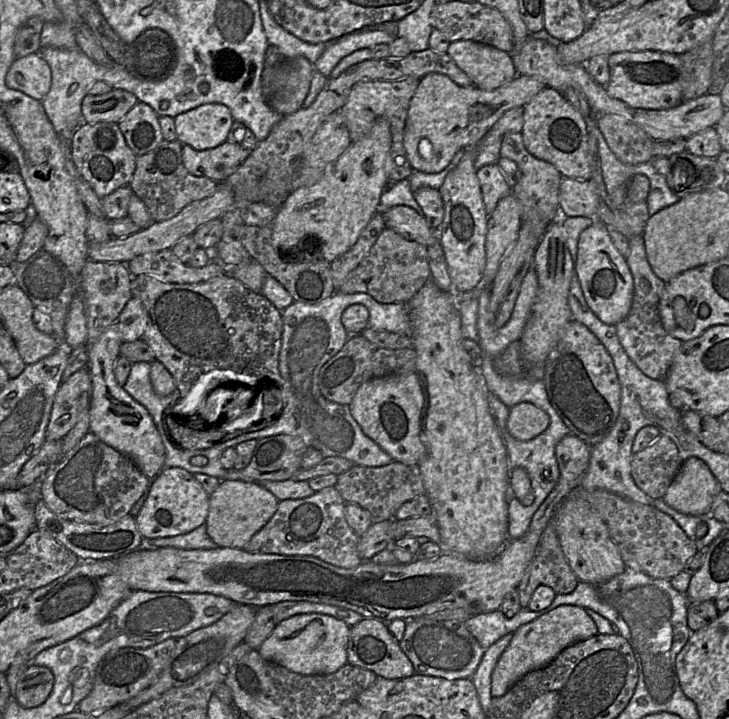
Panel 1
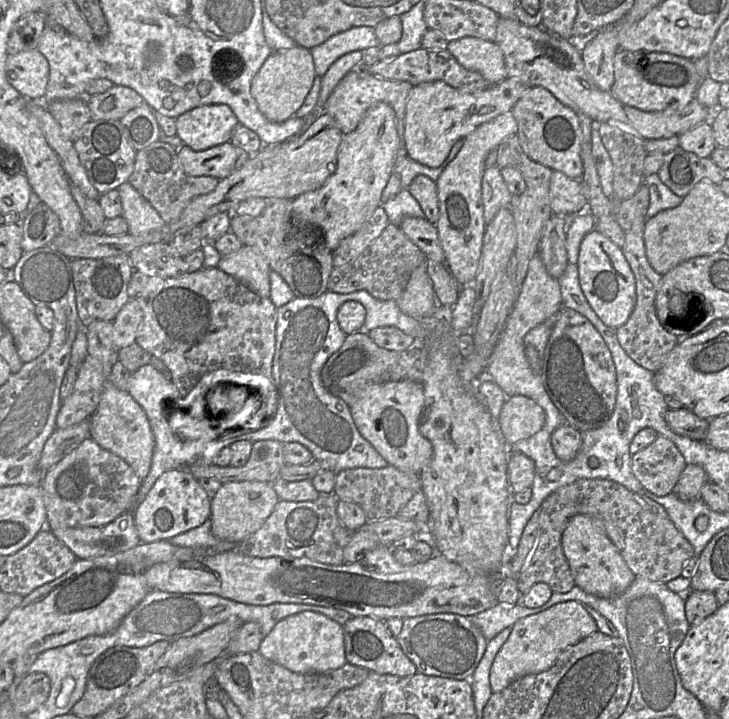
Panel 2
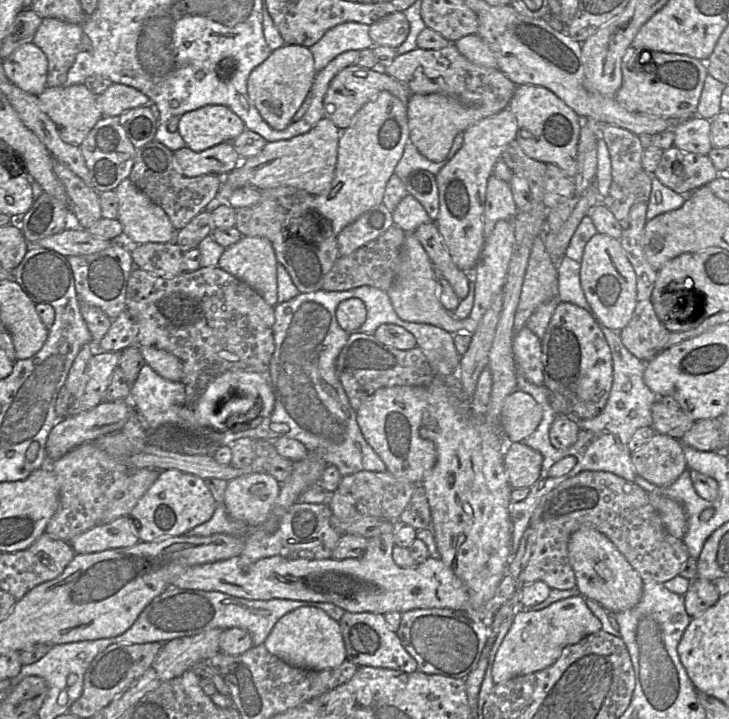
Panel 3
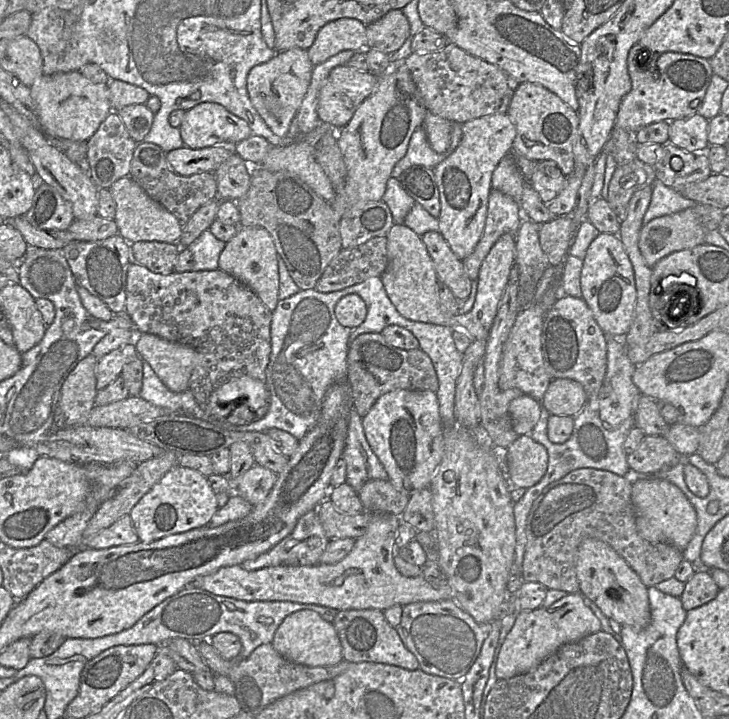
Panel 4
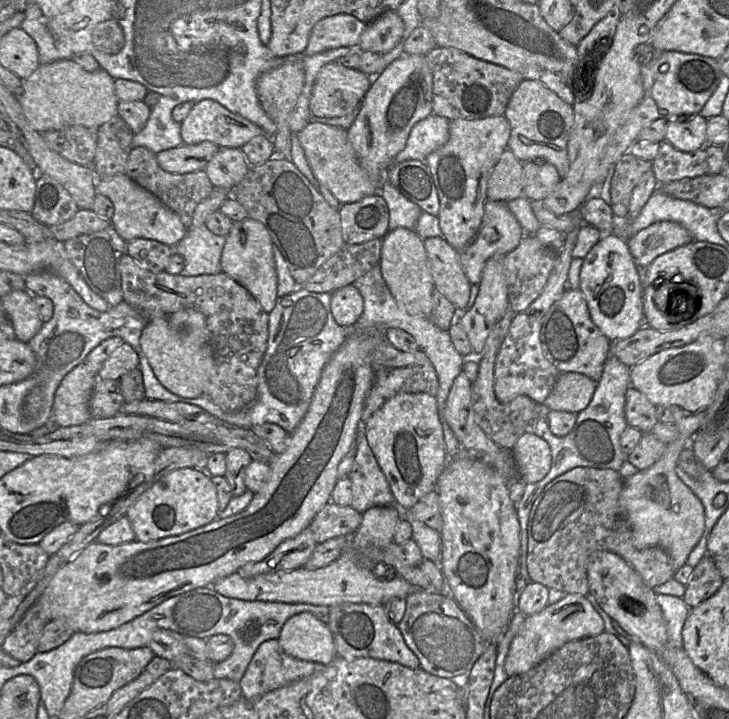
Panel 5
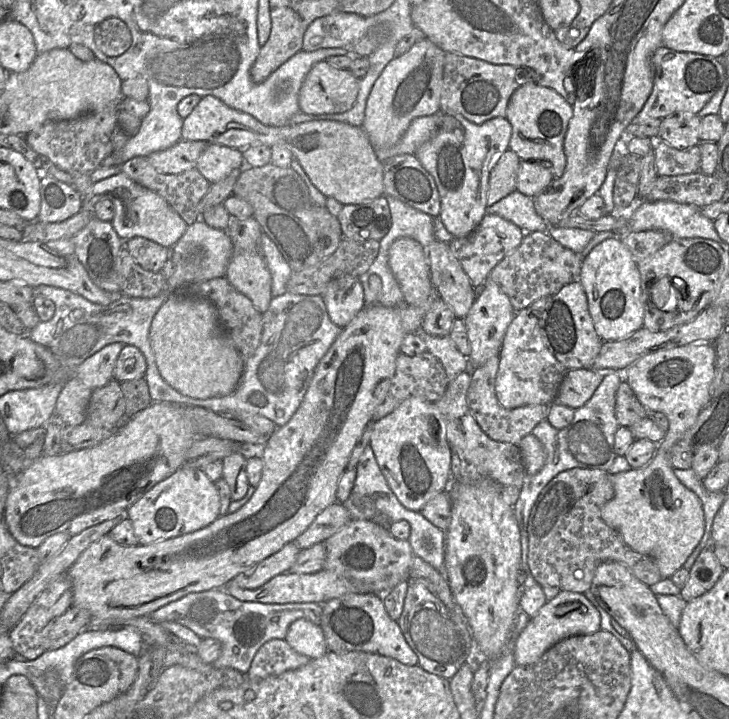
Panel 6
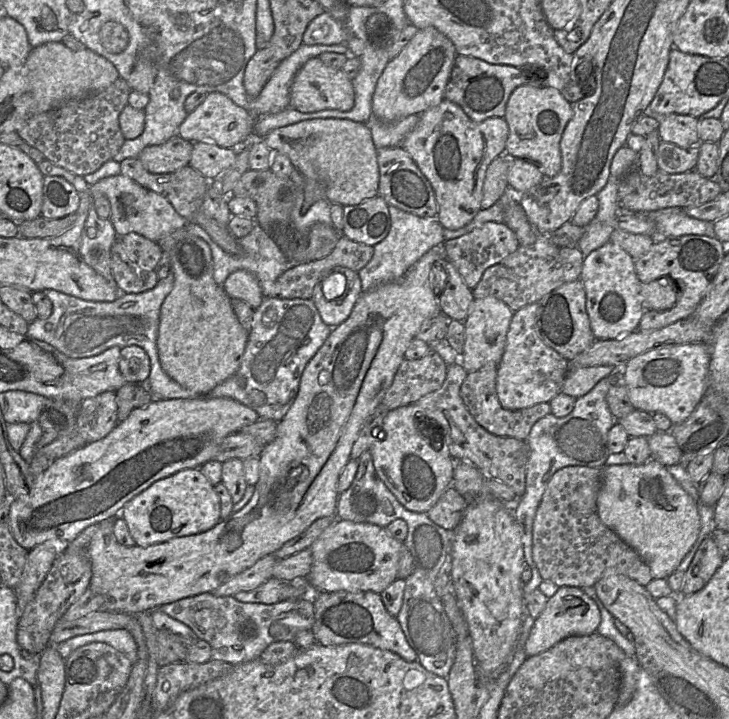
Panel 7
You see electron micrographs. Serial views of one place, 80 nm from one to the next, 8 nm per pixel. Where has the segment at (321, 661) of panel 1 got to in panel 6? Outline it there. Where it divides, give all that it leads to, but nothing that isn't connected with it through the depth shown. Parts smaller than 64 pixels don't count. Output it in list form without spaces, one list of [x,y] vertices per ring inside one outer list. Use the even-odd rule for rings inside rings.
[[[300,618],[291,623],[285,641],[297,653],[310,659],[322,657],[328,652],[320,625]]]

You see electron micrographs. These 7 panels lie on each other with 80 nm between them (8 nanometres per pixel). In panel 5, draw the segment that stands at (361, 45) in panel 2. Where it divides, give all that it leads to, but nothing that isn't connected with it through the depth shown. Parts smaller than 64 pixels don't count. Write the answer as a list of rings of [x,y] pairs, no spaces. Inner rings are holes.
[[[337,14],[319,20],[312,28],[306,56],[340,47],[357,48],[367,24],[349,14]]]

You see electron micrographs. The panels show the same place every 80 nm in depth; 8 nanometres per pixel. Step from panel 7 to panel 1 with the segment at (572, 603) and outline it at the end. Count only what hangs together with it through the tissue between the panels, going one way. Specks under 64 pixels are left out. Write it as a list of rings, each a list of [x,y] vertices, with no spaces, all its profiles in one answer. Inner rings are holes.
[[[561,605],[535,620],[519,627],[509,645],[501,654],[491,675],[492,698],[503,696],[527,673],[541,669],[552,662],[566,647],[598,634],[597,627],[584,608]]]

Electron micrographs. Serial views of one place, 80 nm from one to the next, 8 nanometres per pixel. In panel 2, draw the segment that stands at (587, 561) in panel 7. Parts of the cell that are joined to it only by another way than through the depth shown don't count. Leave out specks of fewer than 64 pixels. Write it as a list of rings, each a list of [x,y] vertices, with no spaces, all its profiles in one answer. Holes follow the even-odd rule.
[[[580,479],[551,493],[539,507],[540,537],[534,552],[527,561],[525,570],[518,577],[521,599],[538,582],[547,583],[553,592],[559,593],[569,592],[576,585],[569,562],[563,551],[562,535],[570,518],[577,514],[593,516],[603,523],[608,537],[618,548],[635,577],[667,583],[679,577],[684,564],[694,556],[693,547],[675,527],[668,513],[661,505],[645,495],[631,492],[624,486],[611,480]]]

